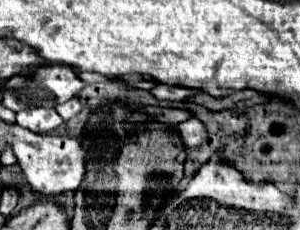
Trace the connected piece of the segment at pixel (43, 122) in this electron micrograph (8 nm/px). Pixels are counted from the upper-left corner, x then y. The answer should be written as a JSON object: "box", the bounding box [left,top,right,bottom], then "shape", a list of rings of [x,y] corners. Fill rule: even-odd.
{"box":[17,108,63,134],"shape":[[[33,108],[17,112],[17,124],[19,126],[25,126],[25,128],[41,132],[41,134],[57,128],[61,122],[63,120],[59,118],[59,114],[54,108]]]}

